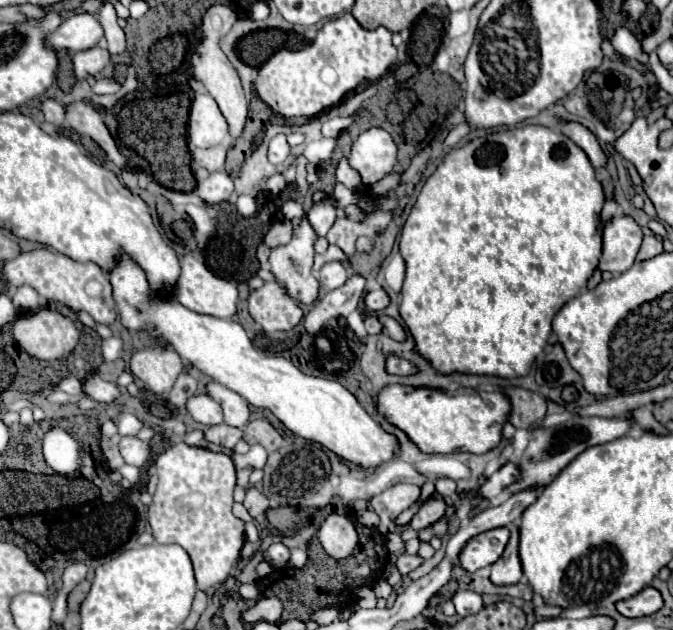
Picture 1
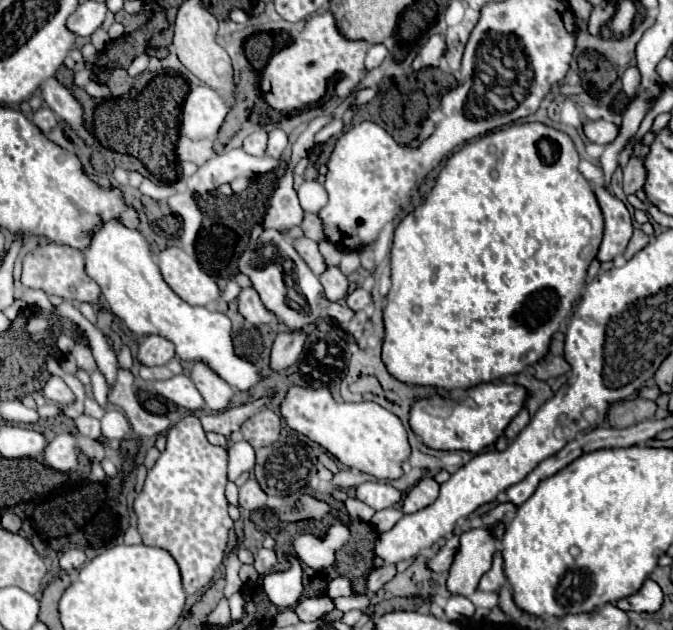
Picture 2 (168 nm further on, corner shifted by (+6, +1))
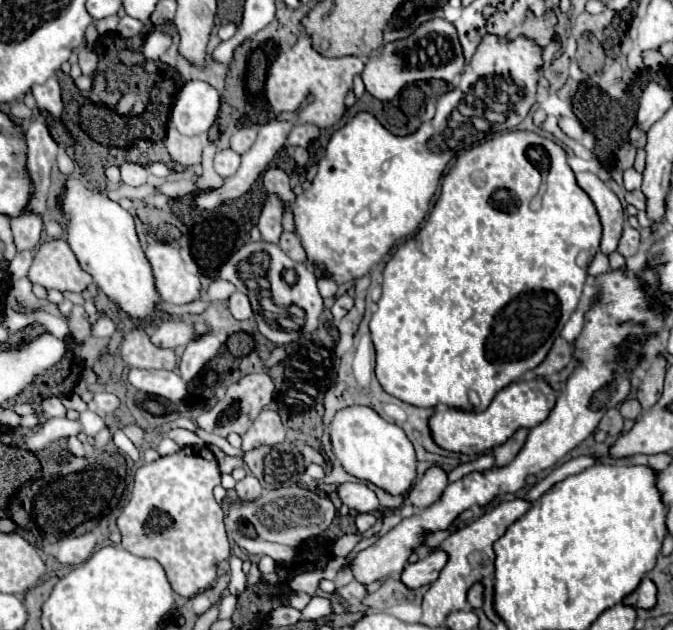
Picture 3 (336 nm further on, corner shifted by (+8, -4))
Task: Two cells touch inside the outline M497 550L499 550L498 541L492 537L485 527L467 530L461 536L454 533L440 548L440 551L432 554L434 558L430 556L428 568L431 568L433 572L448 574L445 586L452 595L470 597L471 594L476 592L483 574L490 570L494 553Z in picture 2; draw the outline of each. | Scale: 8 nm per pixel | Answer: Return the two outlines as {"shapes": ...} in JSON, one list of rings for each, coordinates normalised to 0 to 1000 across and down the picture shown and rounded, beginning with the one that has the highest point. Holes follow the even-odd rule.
{"shapes":[[[[721,837],[694,841],[684,851],[679,883],[664,913],[664,937],[673,944],[698,948],[707,940],[718,911],[731,898],[740,859]]],[[[675,846],[660,867],[654,870],[654,875],[642,879],[645,886],[639,883],[636,902],[640,902],[643,908],[666,911],[676,889],[676,883],[679,883],[682,868],[684,849]]]]}

